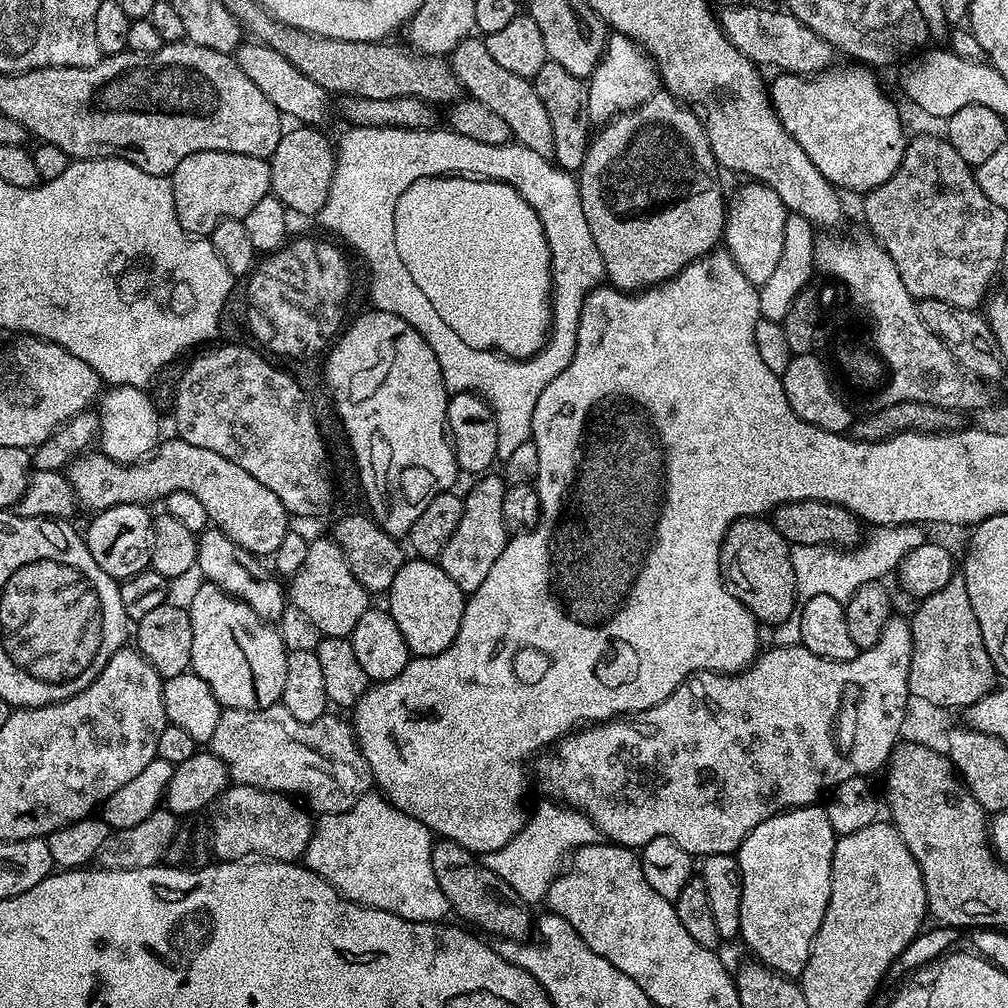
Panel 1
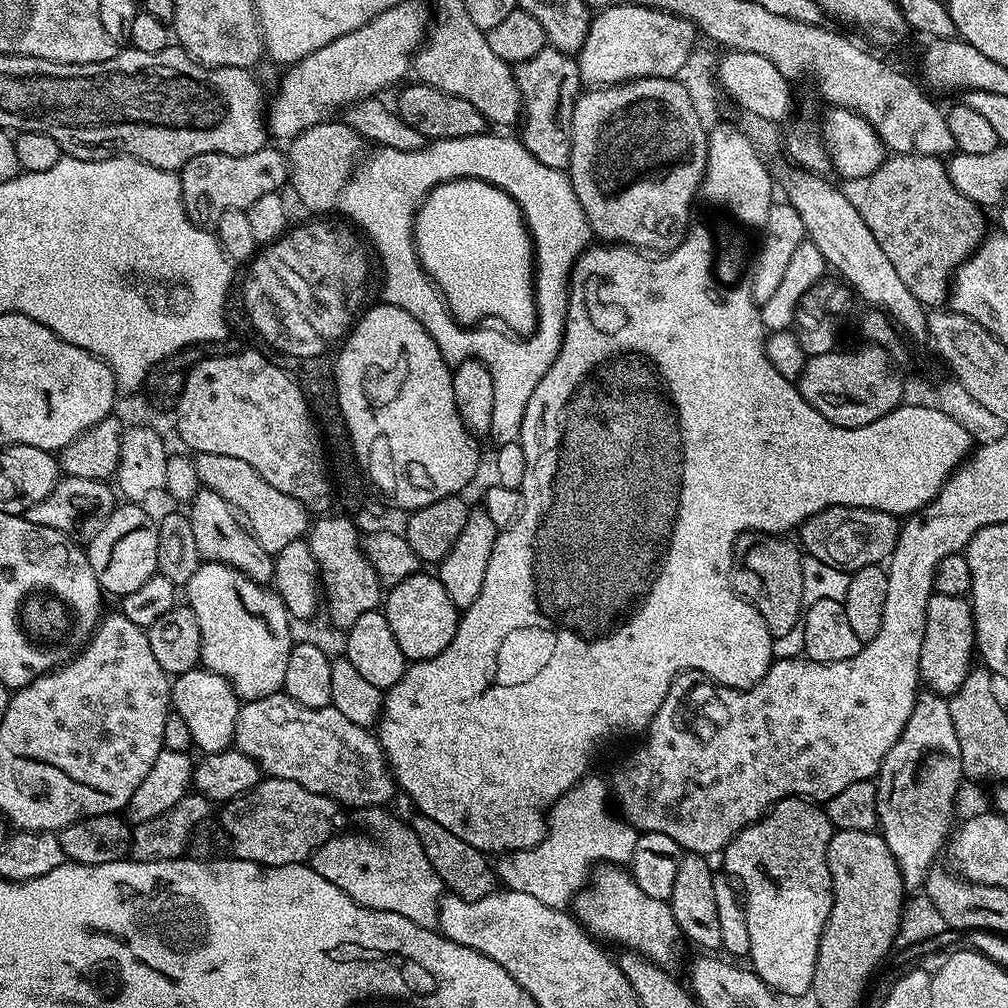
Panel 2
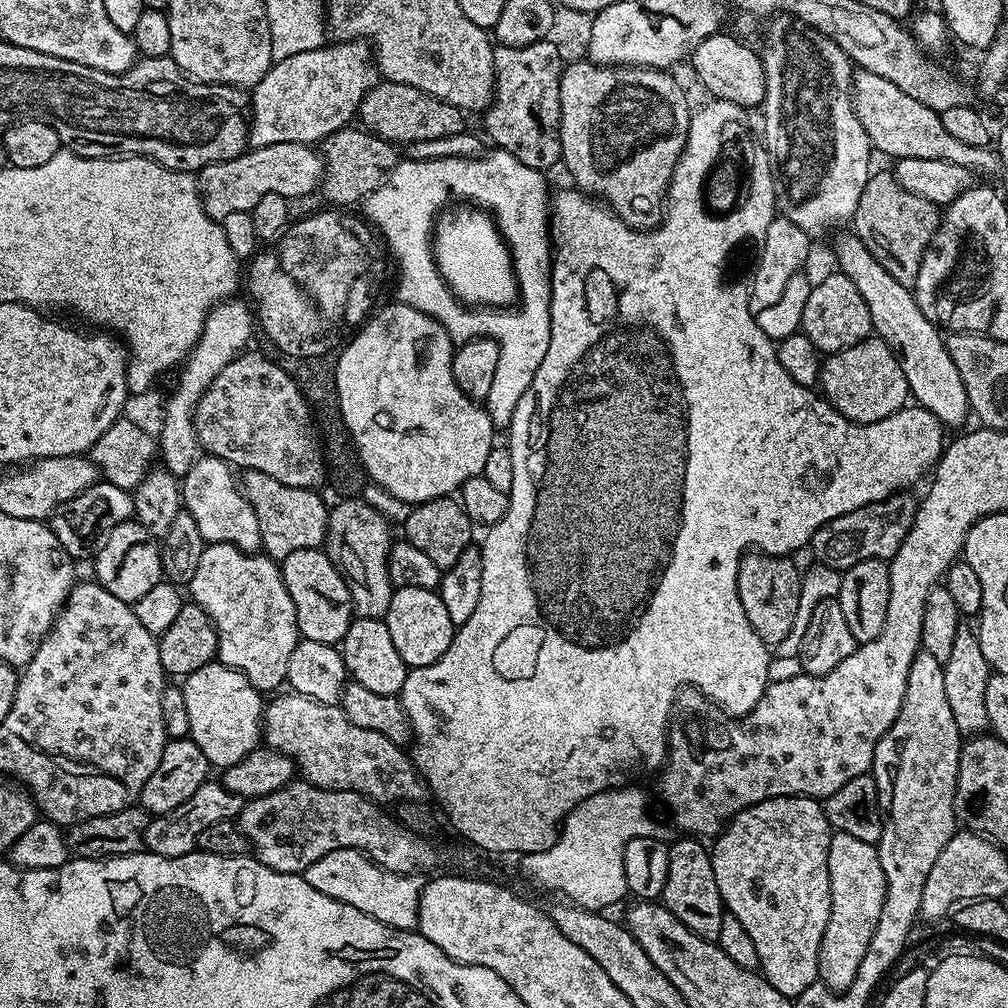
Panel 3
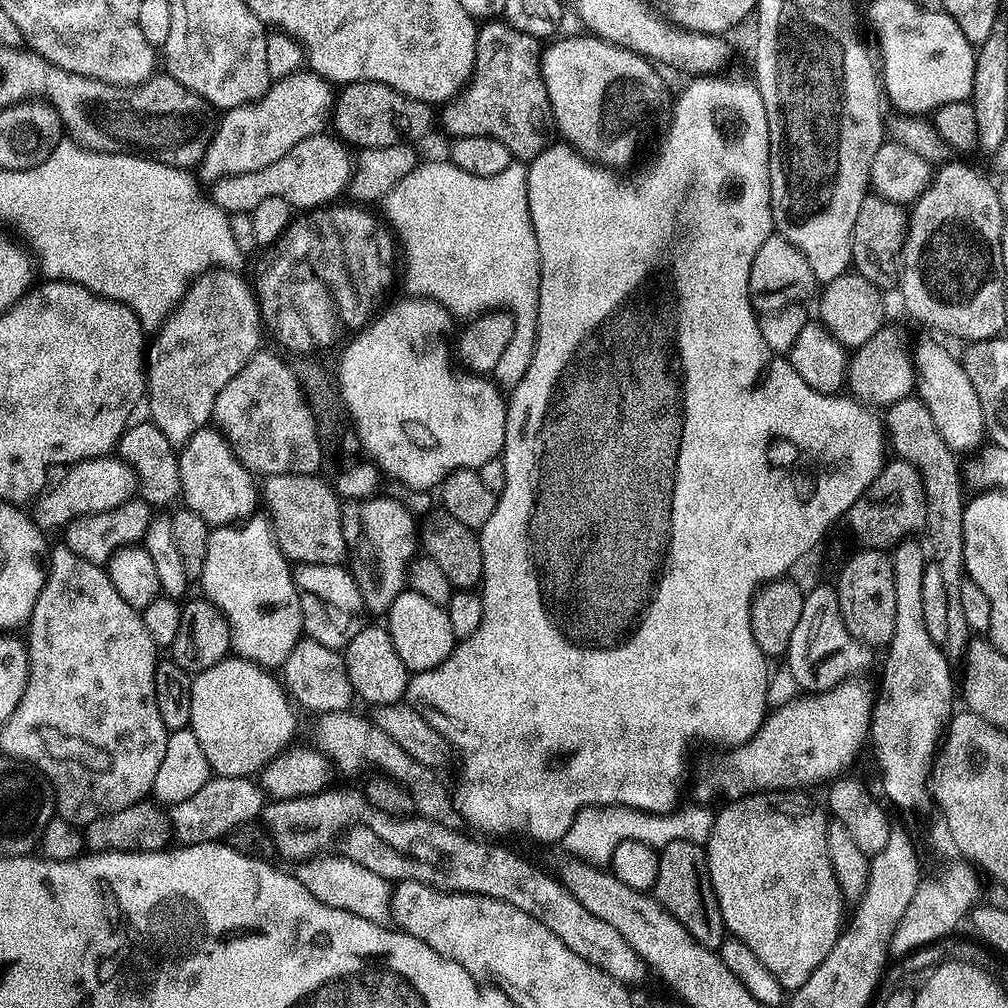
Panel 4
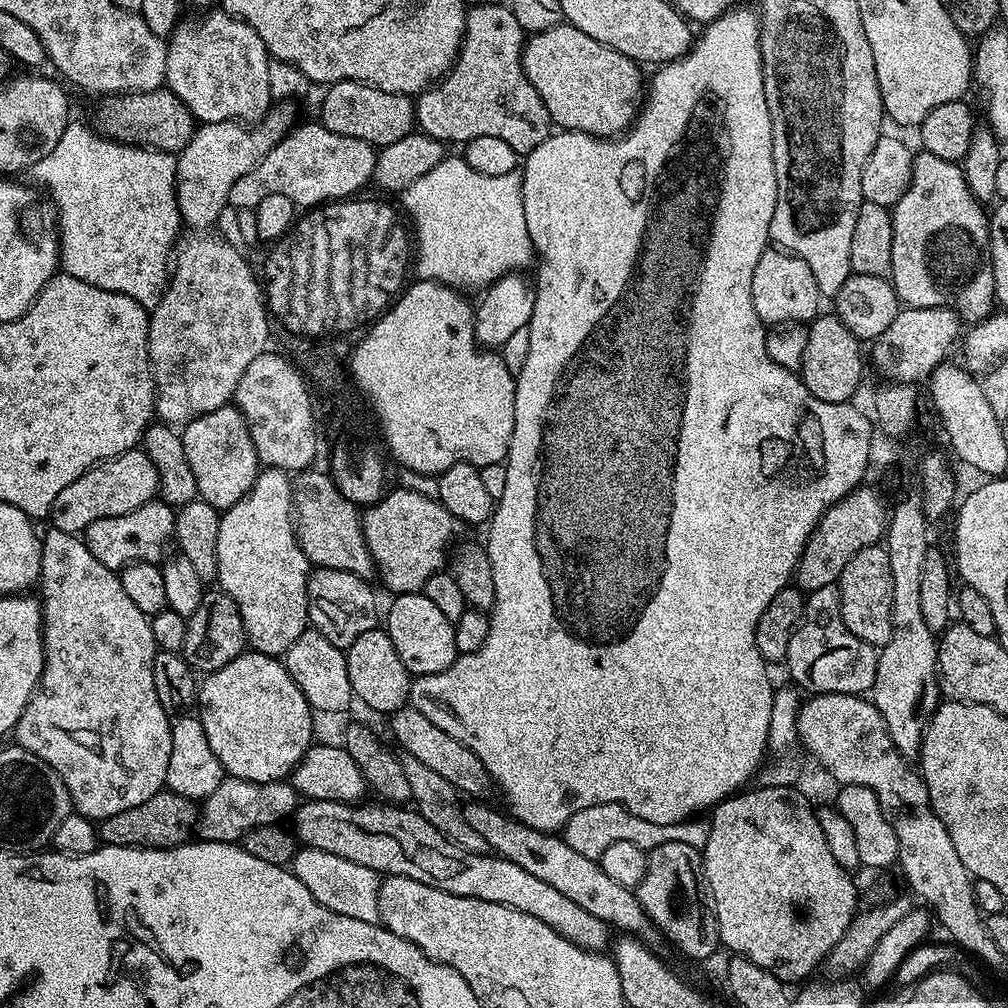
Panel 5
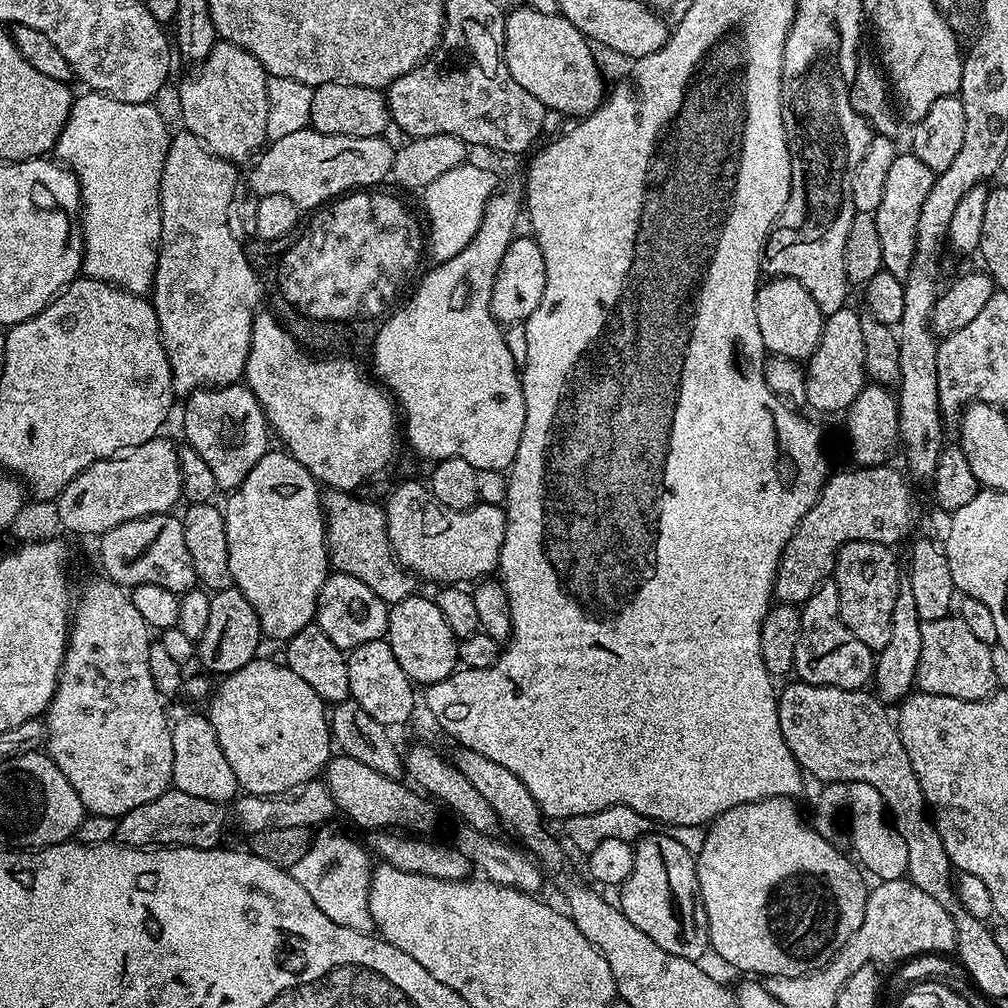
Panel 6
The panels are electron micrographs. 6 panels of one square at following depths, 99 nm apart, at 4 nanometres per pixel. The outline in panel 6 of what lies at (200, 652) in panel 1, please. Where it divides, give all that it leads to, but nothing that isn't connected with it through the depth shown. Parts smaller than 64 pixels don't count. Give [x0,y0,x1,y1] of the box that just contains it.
[222,451,330,642]

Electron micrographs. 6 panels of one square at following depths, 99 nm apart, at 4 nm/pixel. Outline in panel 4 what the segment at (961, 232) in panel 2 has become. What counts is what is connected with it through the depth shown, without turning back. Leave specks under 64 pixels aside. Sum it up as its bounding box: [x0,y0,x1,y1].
[852,194,909,290]

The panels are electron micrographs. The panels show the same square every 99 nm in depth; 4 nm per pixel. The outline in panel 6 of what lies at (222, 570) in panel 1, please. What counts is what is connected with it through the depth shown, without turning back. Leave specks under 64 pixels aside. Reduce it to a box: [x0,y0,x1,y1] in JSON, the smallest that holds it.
[184,383,270,490]

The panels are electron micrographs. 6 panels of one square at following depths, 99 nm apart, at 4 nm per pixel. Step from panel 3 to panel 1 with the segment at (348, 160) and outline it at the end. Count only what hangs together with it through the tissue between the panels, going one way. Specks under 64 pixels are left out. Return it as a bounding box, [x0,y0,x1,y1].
[268,126,336,217]

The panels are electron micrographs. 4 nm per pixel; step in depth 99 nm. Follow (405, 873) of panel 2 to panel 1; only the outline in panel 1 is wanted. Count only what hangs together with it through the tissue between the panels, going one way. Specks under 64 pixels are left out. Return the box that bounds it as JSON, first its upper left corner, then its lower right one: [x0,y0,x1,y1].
[302,794,450,924]

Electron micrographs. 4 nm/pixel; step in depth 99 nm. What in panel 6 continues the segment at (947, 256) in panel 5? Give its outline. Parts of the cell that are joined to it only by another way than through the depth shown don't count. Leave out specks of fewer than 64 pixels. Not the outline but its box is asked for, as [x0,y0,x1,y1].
[875,151,934,280]

